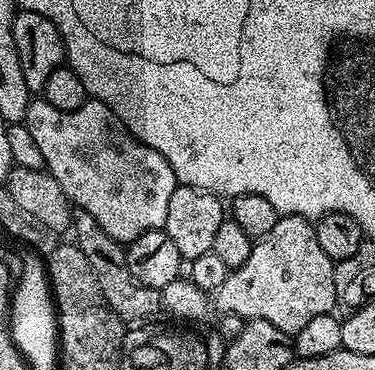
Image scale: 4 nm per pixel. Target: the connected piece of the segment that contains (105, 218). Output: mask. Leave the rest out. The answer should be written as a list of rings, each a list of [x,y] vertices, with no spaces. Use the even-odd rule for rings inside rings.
[[[32,100],[23,125],[28,127],[30,136],[34,136],[48,173],[62,184],[62,192],[66,192],[69,202],[76,210],[90,212],[115,242],[127,244],[146,232],[164,229],[166,208],[170,208],[170,196],[174,196],[178,185],[174,168],[166,164],[166,156],[139,142],[106,104],[89,100],[76,110],[59,110],[46,101]]]

